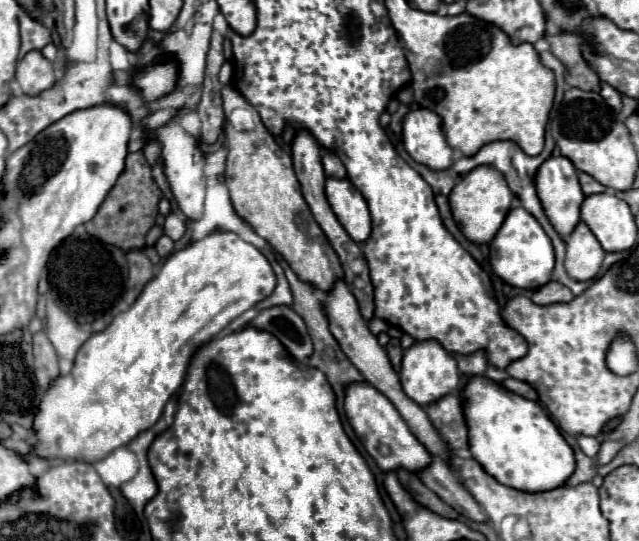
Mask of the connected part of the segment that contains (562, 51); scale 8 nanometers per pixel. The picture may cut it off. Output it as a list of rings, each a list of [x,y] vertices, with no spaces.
[[[560,33],[556,37],[546,39],[552,43],[552,53],[564,63],[566,67],[566,83],[570,87],[578,87],[584,91],[600,91],[600,77],[598,73],[586,63],[580,51],[580,39],[574,33]]]

